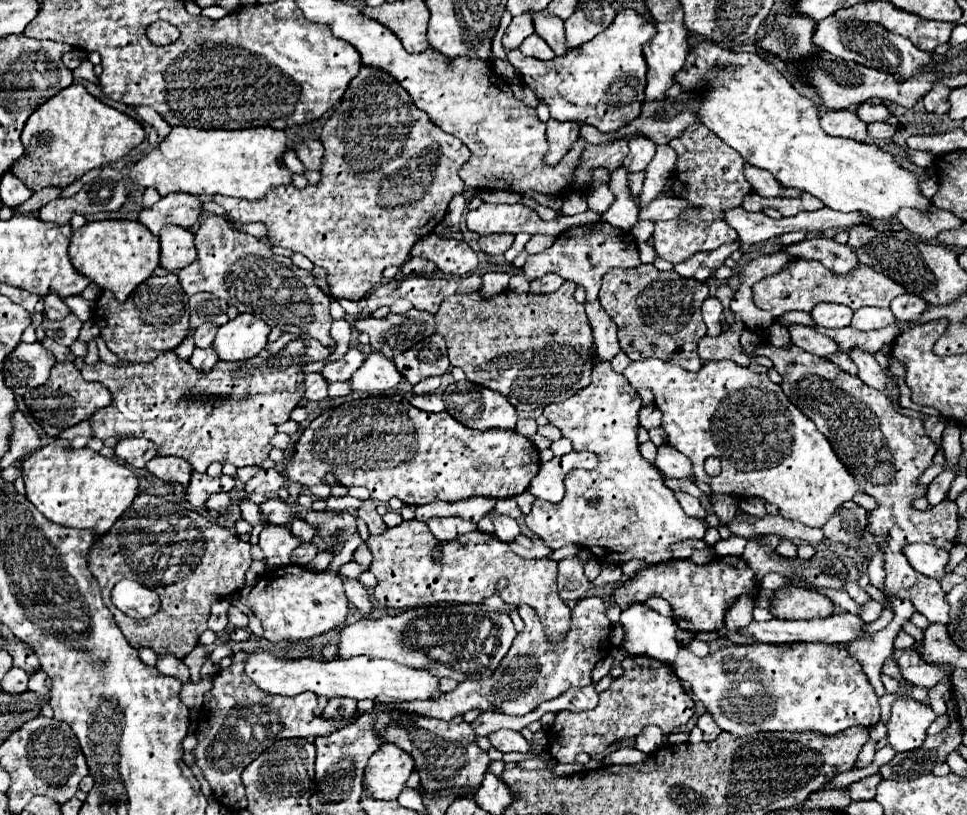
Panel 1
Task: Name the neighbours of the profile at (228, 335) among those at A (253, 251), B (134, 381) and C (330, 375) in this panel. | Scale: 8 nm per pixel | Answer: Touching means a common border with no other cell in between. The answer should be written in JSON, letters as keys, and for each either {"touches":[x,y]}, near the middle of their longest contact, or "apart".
{"A":{"touches":[257,318]},"B":{"touches":[245,360]},"C":"apart"}

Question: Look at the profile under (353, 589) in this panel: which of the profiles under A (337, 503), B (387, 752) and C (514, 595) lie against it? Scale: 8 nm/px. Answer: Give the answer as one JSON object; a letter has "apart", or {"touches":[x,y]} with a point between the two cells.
{"A":"apart","B":"apart","C":{"touches":[374,600]}}

